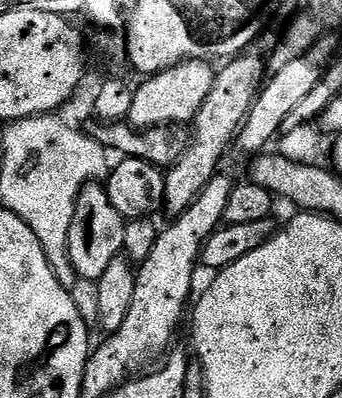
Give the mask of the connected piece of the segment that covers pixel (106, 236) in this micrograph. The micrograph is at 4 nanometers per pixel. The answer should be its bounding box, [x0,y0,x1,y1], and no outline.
[68,182,127,281]

